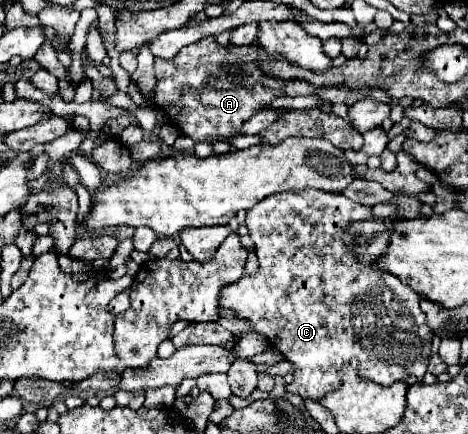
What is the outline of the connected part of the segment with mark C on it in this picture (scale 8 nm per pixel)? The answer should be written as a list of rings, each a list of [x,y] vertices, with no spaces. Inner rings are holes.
[[[305,189],[305,191],[285,191],[285,193],[277,193],[277,195],[269,195],[269,199],[263,199],[261,203],[255,203],[249,211],[247,211],[247,219],[245,219],[245,225],[249,229],[249,235],[251,239],[255,239],[255,251],[257,251],[257,257],[259,257],[259,271],[255,275],[243,275],[237,283],[233,285],[227,285],[223,287],[221,291],[221,297],[219,297],[219,303],[227,309],[233,309],[237,313],[237,317],[245,317],[253,323],[253,329],[261,335],[265,335],[283,355],[285,359],[289,359],[293,365],[295,365],[295,381],[289,383],[285,389],[289,393],[297,393],[301,397],[309,397],[313,401],[321,399],[325,393],[329,393],[329,388],[333,388],[332,391],[337,389],[340,384],[339,369],[347,363],[351,363],[353,359],[359,363],[357,367],[357,373],[365,379],[371,379],[375,383],[381,383],[383,387],[387,385],[393,385],[397,381],[403,381],[407,385],[413,385],[413,383],[421,383],[425,371],[427,371],[427,363],[429,363],[429,357],[431,357],[431,339],[433,339],[433,333],[431,329],[427,327],[427,319],[425,315],[421,313],[419,309],[419,301],[421,297],[411,289],[407,287],[405,283],[401,283],[401,279],[397,279],[395,275],[389,275],[389,271],[381,271],[377,269],[377,263],[381,261],[381,257],[385,255],[387,247],[389,247],[389,235],[391,235],[391,229],[375,235],[375,237],[357,237],[355,239],[355,245],[347,245],[345,243],[345,235],[349,235],[349,223],[353,221],[361,221],[361,219],[369,219],[373,217],[371,213],[357,213],[357,203],[353,203],[351,199],[347,199],[345,195],[341,193],[325,193],[325,191],[317,191],[317,189]]]

